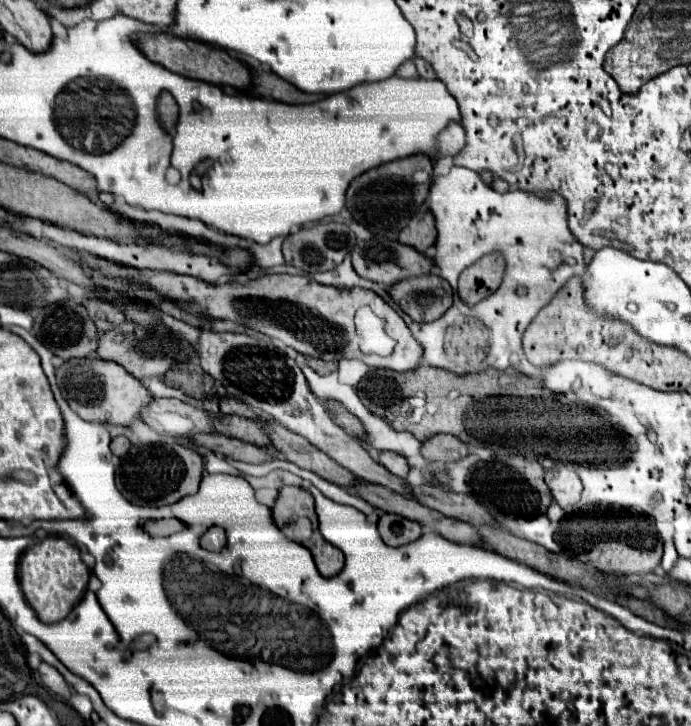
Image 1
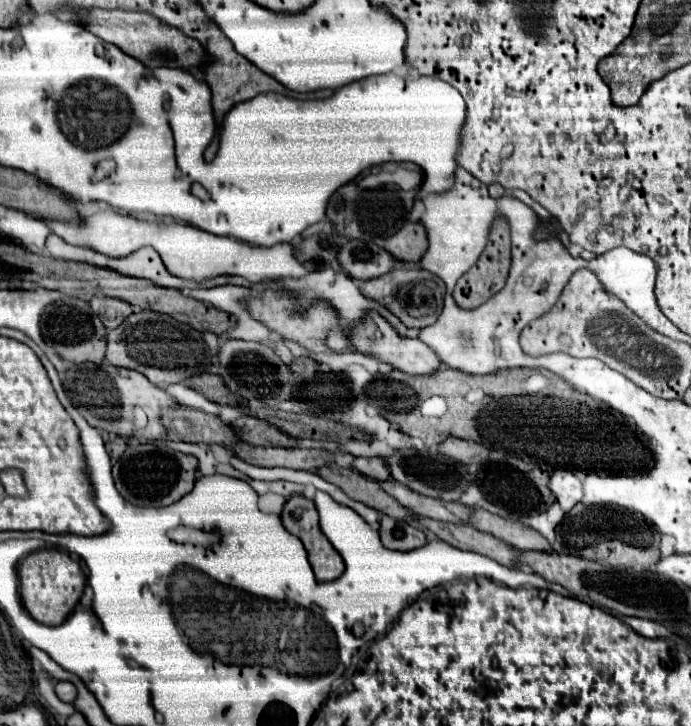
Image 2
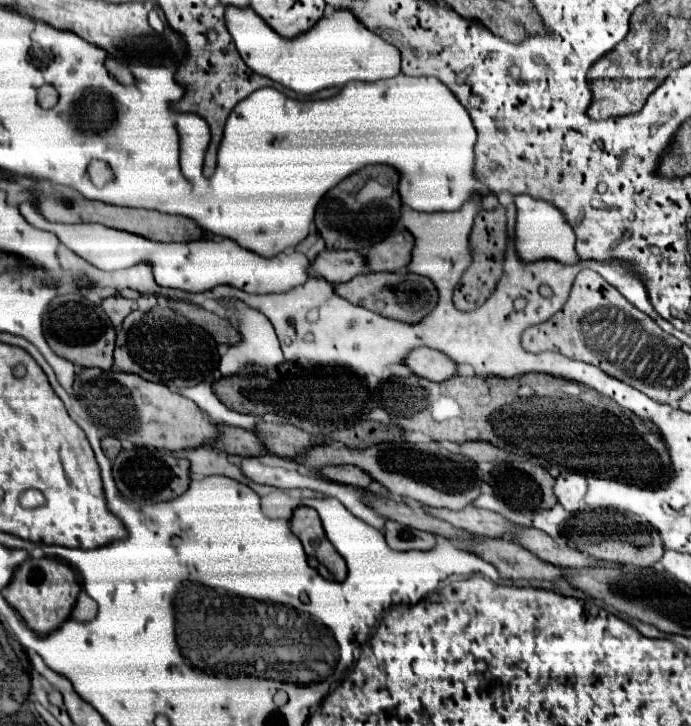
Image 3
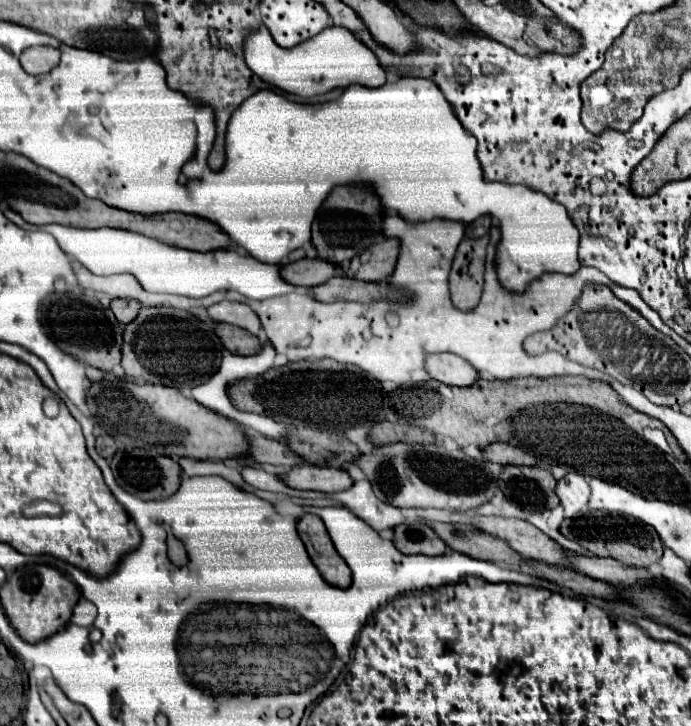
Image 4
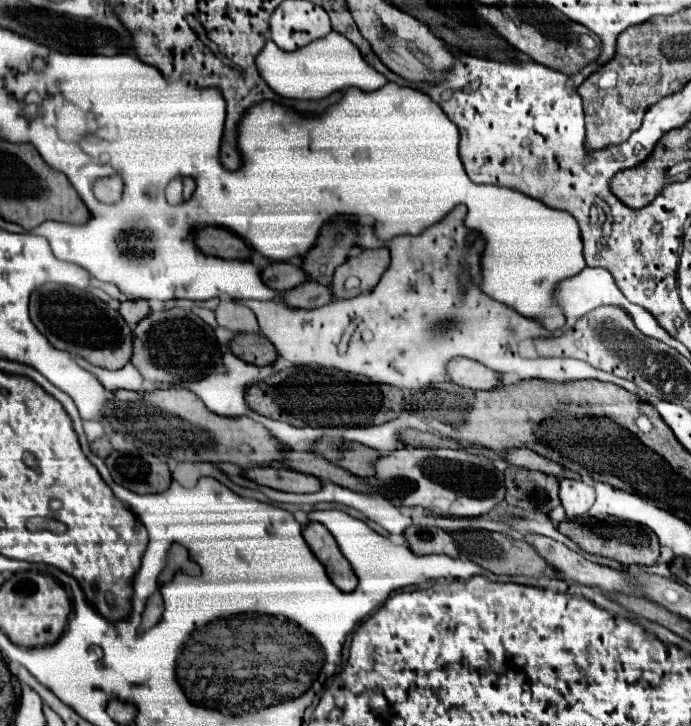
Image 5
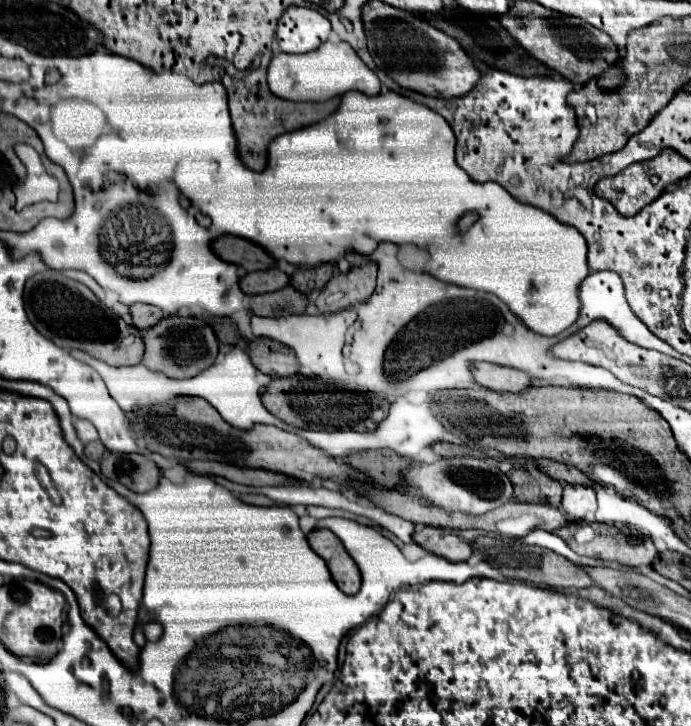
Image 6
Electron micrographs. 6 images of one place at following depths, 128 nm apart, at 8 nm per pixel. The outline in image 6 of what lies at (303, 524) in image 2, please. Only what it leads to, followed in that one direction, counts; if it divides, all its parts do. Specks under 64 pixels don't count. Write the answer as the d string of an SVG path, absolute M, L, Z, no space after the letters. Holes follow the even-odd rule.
M312 530L308 534L308 542L310 548L326 560L336 586L344 594L356 594L362 584L360 570L352 556L346 552L344 544L338 540L338 536L332 534L330 530Z

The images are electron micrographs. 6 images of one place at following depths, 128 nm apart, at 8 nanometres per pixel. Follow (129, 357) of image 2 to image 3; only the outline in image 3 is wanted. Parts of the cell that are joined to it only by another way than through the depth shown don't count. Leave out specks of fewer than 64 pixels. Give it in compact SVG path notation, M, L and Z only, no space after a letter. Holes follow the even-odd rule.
M154 306L146 312L134 310L118 330L114 364L122 372L138 374L144 380L166 384L172 390L196 386L212 376L212 368L218 368L218 350L214 338L200 326L192 324L178 312L164 306Z

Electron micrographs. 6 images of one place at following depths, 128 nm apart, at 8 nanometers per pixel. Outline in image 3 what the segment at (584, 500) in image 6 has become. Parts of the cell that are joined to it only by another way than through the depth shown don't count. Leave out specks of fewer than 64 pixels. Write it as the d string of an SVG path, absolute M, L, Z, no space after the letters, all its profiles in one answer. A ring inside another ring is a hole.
M562 472L556 478L554 494L566 510L576 512L576 510L580 510L580 504L586 496L586 478L578 472Z

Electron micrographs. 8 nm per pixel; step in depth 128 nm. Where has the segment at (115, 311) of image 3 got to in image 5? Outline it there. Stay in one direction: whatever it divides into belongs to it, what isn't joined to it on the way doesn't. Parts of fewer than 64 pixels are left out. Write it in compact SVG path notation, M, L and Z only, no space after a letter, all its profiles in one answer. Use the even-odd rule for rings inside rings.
M124 300L120 304L120 314L124 316L124 320L128 320L128 324L134 328L144 316L148 316L152 310L150 310L150 304L148 300Z

